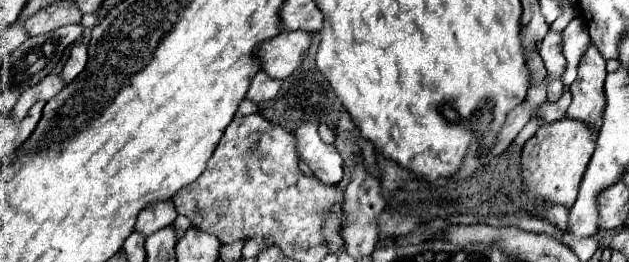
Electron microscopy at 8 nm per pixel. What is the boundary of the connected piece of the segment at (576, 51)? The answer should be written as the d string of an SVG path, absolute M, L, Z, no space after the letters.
M580 17L572 19L562 35L564 35L564 57L568 61L568 67L562 79L564 79L564 85L572 85L576 79L576 67L580 63L580 57L586 53L592 41L586 31L586 23L582 23Z

